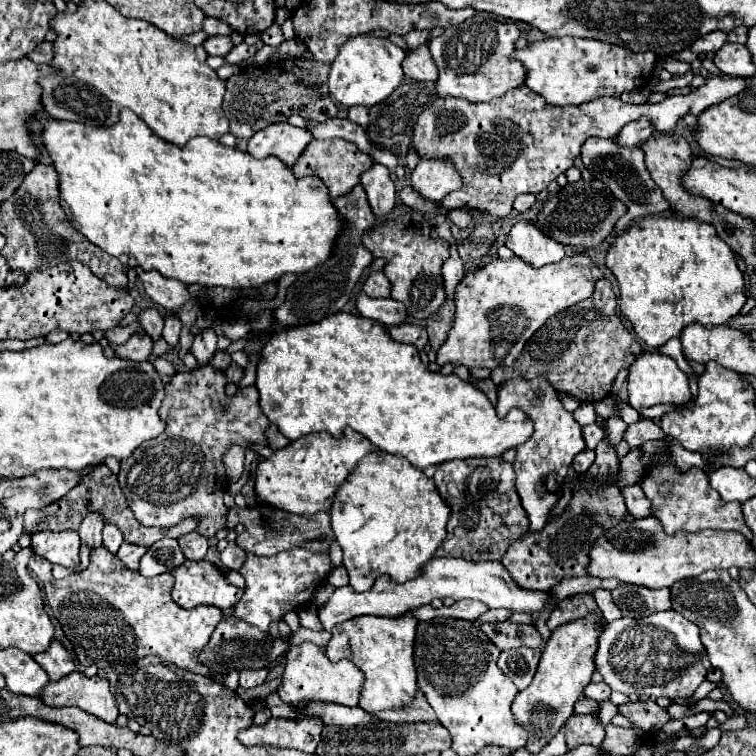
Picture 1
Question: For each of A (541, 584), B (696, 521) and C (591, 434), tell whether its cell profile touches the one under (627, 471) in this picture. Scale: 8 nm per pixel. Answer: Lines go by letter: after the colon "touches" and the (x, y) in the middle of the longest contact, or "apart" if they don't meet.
A: touches (617, 473)
B: touches (643, 465)
C: apart

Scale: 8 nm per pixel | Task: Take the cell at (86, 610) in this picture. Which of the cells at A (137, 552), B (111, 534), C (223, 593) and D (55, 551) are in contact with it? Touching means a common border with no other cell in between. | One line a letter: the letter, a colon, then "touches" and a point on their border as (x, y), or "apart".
A: touches (124, 565)
B: touches (109, 550)
C: touches (192, 607)
D: touches (43, 558)

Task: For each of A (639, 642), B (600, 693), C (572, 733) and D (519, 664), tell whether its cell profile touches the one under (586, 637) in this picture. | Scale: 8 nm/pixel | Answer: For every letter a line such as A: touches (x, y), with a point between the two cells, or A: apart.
A: touches (597, 646)
B: touches (586, 687)
C: touches (566, 720)
D: touches (534, 673)

